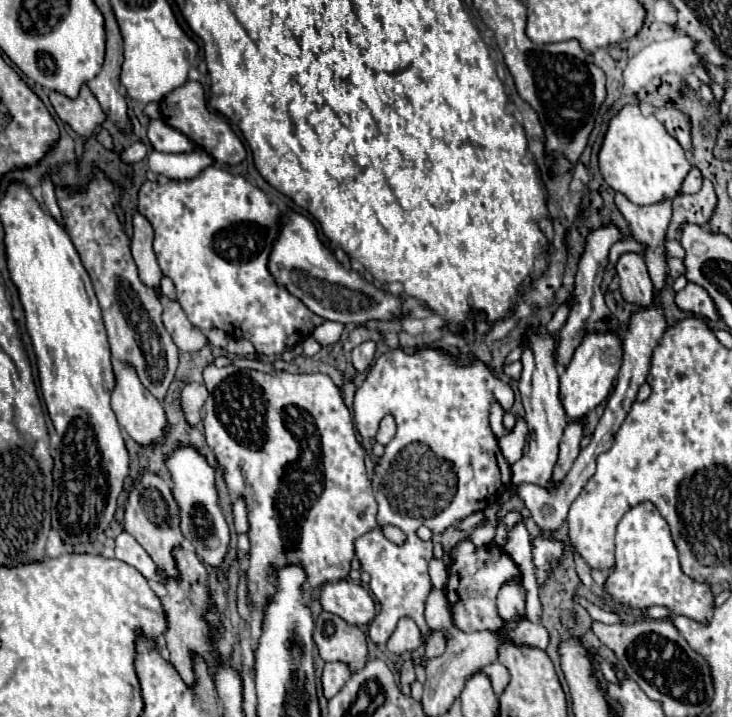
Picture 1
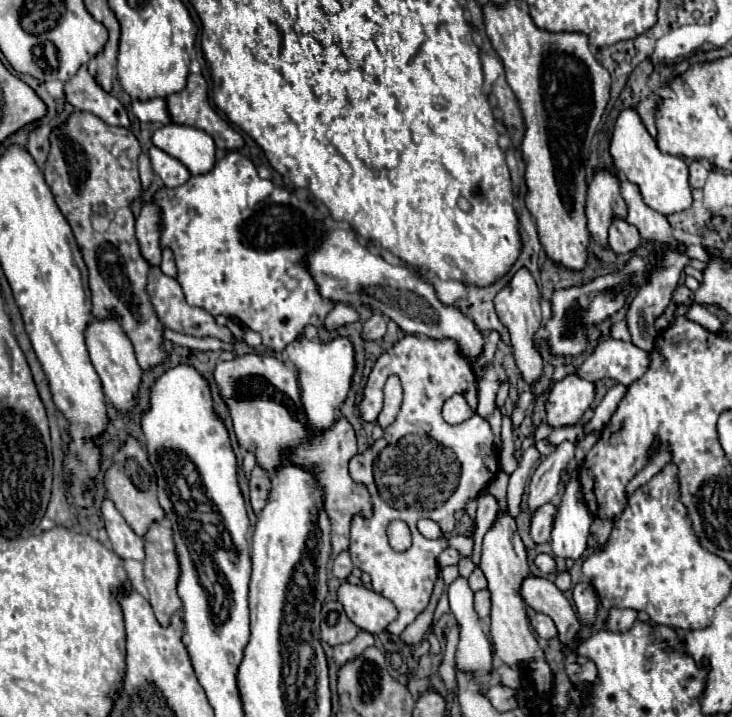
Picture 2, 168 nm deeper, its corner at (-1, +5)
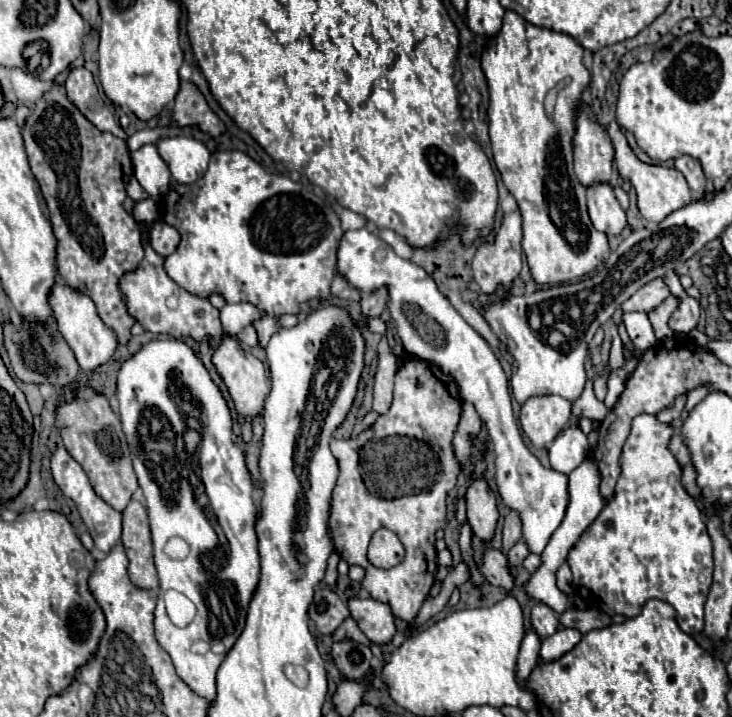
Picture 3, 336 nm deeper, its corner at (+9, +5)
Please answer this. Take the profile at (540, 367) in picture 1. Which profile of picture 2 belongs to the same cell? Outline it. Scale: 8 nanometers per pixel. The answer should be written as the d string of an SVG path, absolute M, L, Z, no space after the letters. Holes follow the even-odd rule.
M520 268L518 272L514 272L514 276L508 282L508 286L502 288L494 296L494 306L496 306L496 314L498 314L500 322L510 330L516 366L518 366L522 378L532 384L542 374L542 358L540 358L538 350L534 348L532 336L542 326L542 320L544 320L542 310L540 310L540 302L538 302L538 288L536 288L536 282L534 282L532 274L526 268Z

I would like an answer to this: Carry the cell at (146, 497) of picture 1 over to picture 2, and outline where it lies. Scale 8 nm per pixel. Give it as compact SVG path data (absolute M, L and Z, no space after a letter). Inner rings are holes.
M132 436L114 452L112 456L112 466L104 472L104 486L108 498L114 502L118 512L124 516L128 526L138 534L144 536L144 532L150 528L152 522L164 518L164 510L158 504L156 496L156 476L154 470L148 462L146 448Z

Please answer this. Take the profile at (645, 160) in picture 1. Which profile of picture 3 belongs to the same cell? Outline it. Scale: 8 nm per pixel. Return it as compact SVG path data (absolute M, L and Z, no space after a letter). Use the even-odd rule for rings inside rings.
M612 122L612 124L608 126L608 136L610 136L610 140L612 140L612 144L614 144L614 150L616 150L614 160L616 160L616 164L618 164L618 172L620 172L620 176L622 176L624 180L628 180L628 182L634 186L634 190L636 190L636 194L638 194L638 210L640 210L640 214L642 214L648 222L658 224L658 222L662 222L670 212L680 210L680 208L684 208L684 206L690 202L690 188L688 188L684 176L682 176L676 168L666 168L666 166L642 162L642 160L634 154L634 150L630 148L630 144L628 144L628 140L626 140L622 128L618 126L618 122Z

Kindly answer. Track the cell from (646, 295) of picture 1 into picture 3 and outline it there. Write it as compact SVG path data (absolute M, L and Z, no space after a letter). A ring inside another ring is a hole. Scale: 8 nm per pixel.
M594 184L586 190L588 212L596 230L606 236L618 236L626 228L626 212L620 208L612 186Z

